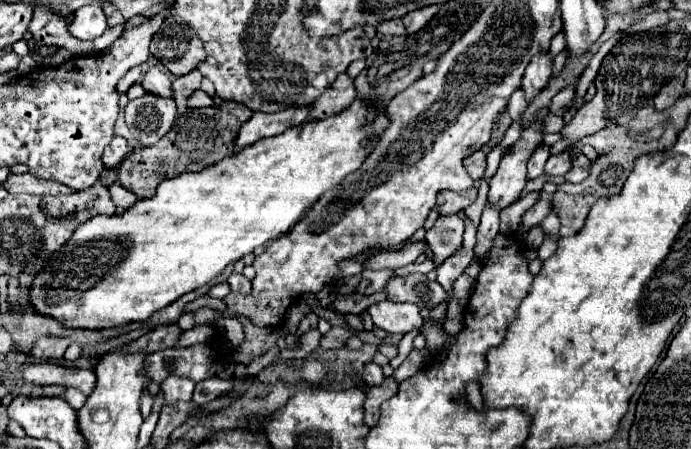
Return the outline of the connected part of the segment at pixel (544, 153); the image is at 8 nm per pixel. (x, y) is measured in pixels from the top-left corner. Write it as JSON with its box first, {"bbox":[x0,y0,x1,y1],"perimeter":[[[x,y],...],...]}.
{"bbox":[528,145,550,179],"perimeter":[[[538,145],[528,159],[528,179],[536,179],[544,173],[544,163],[550,157],[550,145]]]}

